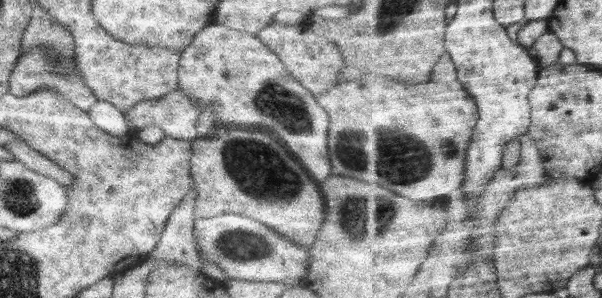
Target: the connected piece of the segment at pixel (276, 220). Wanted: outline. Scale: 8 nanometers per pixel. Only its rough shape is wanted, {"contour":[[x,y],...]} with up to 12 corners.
{"contour":[[257,130],[194,139],[197,218],[239,214],[313,245],[323,194]]}

